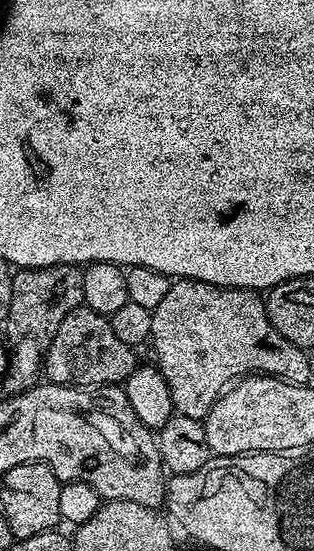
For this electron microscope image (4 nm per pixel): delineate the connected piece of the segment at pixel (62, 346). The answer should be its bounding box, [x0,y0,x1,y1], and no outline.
[43,306,138,390]

